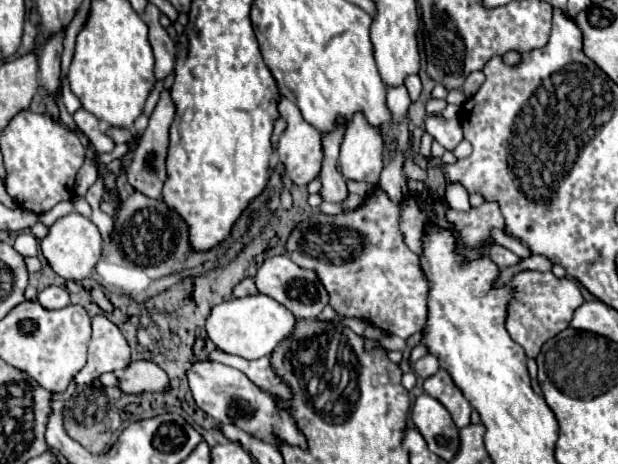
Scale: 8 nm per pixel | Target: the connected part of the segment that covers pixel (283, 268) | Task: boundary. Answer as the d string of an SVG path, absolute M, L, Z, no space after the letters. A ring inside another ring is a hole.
M288 255L266 259L256 273L256 287L260 293L282 303L298 319L316 319L322 313L322 309L328 305L328 291L324 291L324 285L320 283L320 279L316 279L316 271L302 269L300 265L292 263Z

